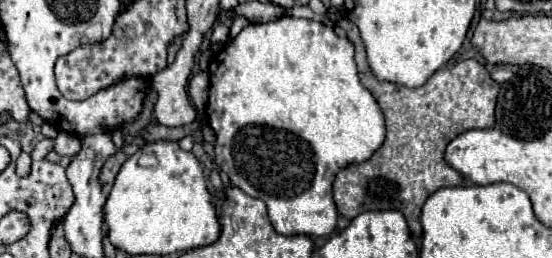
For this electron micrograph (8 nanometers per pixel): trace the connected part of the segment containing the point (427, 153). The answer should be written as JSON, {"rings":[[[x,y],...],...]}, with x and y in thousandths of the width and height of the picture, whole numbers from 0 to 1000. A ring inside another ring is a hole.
{"rings":[[[621,85],[618,101],[632,124],[632,147],[643,178],[643,240],[654,326],[676,364],[694,426],[701,535],[668,620],[636,636],[611,667],[603,705],[611,814],[632,853],[665,814],[723,814],[734,837],[748,922],[759,938],[759,845],[770,775],[803,721],[832,721],[839,705],[835,674],[806,628],[806,566],[842,504],[889,496],[897,481],[893,426],[904,326],[889,310],[886,279],[879,302],[879,256],[864,233],[835,233],[824,248],[824,264],[799,264],[759,341],[687,318],[665,248],[654,147],[636,140],[643,101],[636,85]]]}

